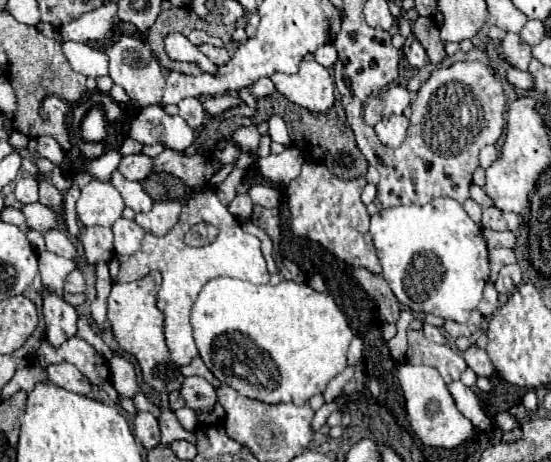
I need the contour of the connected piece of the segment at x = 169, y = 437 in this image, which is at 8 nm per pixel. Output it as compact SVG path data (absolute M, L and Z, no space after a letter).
M164 410L164 412L162 412L160 430L162 430L162 444L164 444L164 446L168 446L168 444L174 442L174 440L194 442L194 434L192 434L192 432L186 432L186 430L180 426L174 410L168 410L168 412Z

